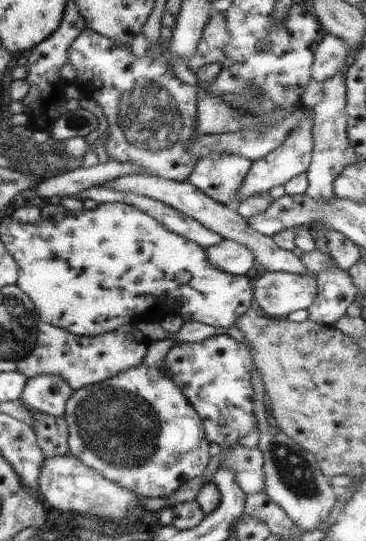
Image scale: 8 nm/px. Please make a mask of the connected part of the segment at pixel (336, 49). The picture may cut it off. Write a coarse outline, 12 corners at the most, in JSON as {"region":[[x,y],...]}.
{"region":[[325,34],[313,55],[311,78],[330,79],[345,66],[349,50]]}

